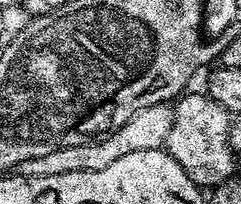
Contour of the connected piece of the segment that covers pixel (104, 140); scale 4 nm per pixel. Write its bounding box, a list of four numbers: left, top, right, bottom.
[16,103,174,177]

